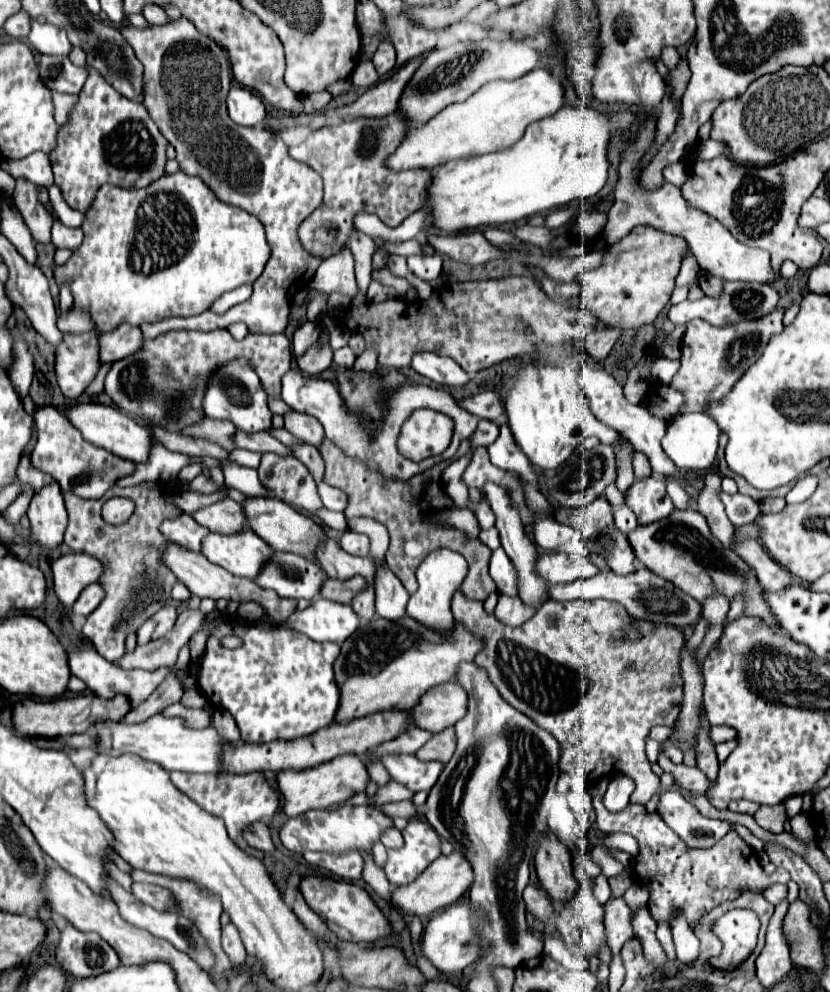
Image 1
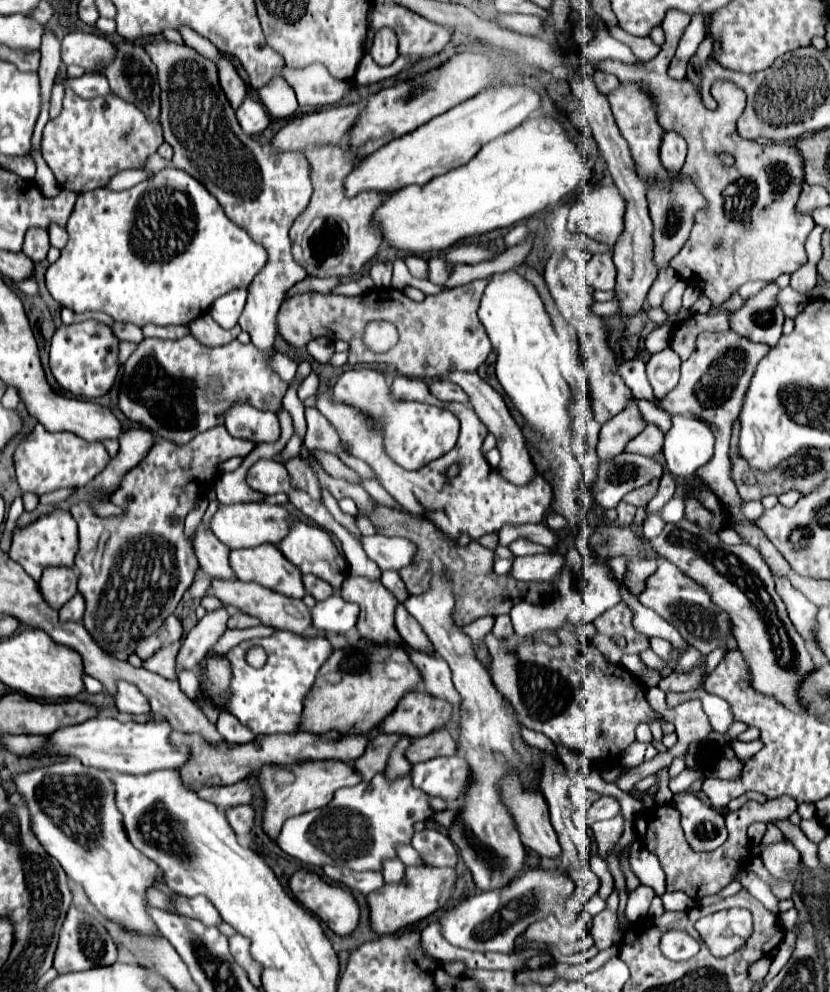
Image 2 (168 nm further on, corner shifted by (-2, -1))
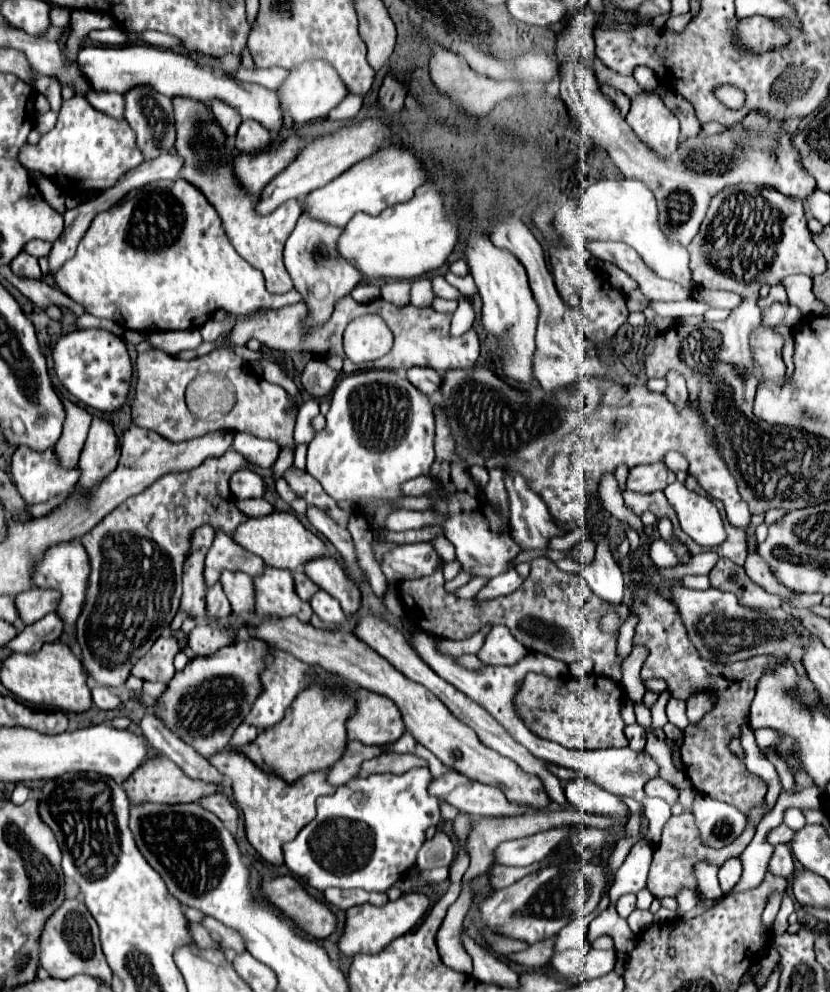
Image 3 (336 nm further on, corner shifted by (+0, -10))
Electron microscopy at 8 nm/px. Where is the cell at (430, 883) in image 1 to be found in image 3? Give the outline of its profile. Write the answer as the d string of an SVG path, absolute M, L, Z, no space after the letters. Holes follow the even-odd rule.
M419 891L401 895L397 901L389 901L383 907L375 907L369 903L351 907L345 911L345 929L337 941L337 947L347 957L353 957L357 953L379 953L393 939L411 931L419 923L419 919L425 915L427 909L429 909L429 899Z

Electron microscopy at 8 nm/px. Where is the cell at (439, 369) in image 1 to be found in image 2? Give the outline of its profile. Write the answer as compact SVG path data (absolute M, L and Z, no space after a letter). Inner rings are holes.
M451 370L447 372L445 376L449 382L461 386L471 402L473 402L473 408L477 412L477 416L481 418L481 422L489 428L489 432L495 434L497 438L497 448L501 448L501 464L497 466L497 470L501 470L501 476L507 476L507 480L513 480L513 484L527 484L529 482L529 476L533 476L535 472L535 466L527 454L527 448L525 448L525 438L517 426L517 422L513 420L513 416L509 414L509 408L507 404L503 402L503 398L487 384L479 378L477 372L461 372L461 370Z

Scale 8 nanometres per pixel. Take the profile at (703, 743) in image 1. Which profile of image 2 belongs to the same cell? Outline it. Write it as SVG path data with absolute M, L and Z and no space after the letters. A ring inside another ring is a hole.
M705 656L703 660L689 672L671 672L667 678L659 682L659 688L663 692L691 692L703 688L703 676L705 676Z

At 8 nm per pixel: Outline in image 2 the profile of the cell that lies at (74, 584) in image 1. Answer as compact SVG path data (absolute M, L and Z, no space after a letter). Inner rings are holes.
M51 566L43 572L43 578L39 582L41 592L45 592L45 600L53 604L53 608L61 608L69 598L77 594L77 582L79 572L71 566Z

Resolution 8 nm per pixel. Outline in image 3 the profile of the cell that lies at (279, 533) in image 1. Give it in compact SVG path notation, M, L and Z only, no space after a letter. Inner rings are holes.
M329 557L309 561L305 565L305 573L311 577L311 581L327 591L331 597L335 597L343 609L343 613L349 617L359 611L361 607L361 591L357 585L351 585L345 571L339 563L335 563Z

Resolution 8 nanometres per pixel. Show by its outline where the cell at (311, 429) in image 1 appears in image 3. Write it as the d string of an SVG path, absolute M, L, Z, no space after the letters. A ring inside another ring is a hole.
M444 536L436 537L431 543L433 543L435 550L445 562L456 559L454 546Z

